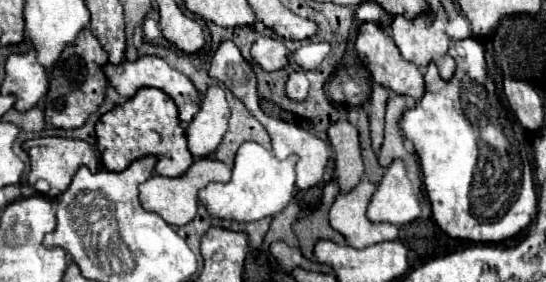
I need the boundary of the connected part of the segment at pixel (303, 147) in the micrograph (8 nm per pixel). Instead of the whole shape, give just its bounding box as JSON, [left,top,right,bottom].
[246,108,330,190]

